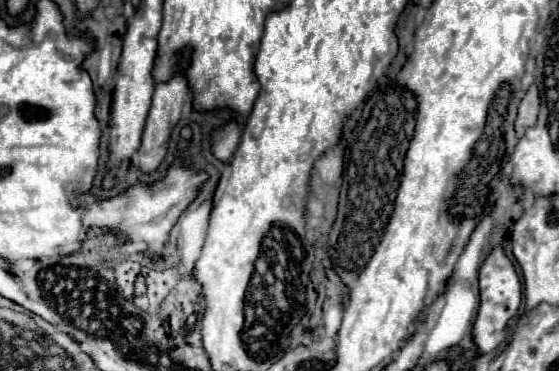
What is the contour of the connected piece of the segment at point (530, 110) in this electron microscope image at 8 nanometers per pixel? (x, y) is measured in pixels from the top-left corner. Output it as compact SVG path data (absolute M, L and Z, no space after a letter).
M532 85L532 87L526 91L526 95L524 95L524 99L522 99L520 107L518 107L518 119L516 119L516 123L514 123L514 131L516 131L518 139L524 137L524 131L526 131L530 125L534 125L534 121L536 121L536 117L538 117L538 109L540 109L540 97L538 97L536 85Z

